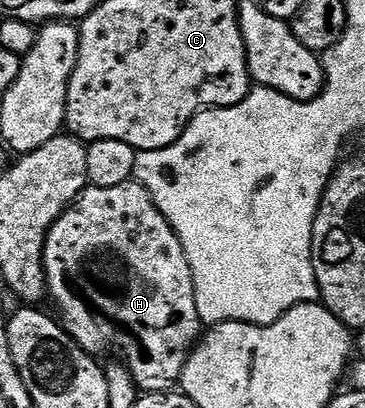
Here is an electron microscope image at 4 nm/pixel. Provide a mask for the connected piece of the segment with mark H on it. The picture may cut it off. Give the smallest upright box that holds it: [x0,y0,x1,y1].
[43,181,203,392]

